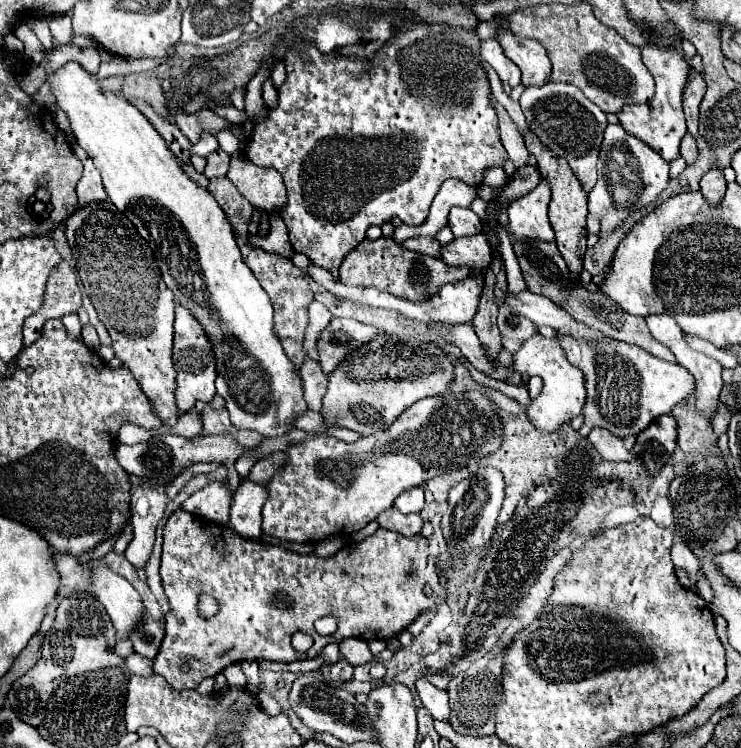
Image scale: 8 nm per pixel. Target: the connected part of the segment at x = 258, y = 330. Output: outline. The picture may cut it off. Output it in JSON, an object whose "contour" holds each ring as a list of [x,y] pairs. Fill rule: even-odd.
{"contour":[[[68,63],[48,75],[48,83],[52,85],[56,103],[70,119],[76,143],[90,155],[96,169],[100,169],[110,201],[134,223],[142,239],[154,251],[160,273],[168,289],[174,293],[174,299],[184,305],[204,327],[216,355],[216,391],[226,401],[232,425],[236,429],[258,431],[264,437],[282,437],[290,433],[294,429],[294,421],[308,411],[302,379],[296,365],[284,353],[284,347],[274,331],[274,311],[266,291],[260,287],[250,267],[242,261],[228,215],[208,189],[200,187],[184,173],[164,137],[122,95],[100,91],[96,77],[86,73],[78,63]]]}

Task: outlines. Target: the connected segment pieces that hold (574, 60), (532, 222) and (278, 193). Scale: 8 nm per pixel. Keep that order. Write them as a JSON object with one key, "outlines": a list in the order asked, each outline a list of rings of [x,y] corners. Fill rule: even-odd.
{"outlines":[[[[584,1],[578,5],[548,3],[526,7],[508,15],[508,23],[512,33],[544,43],[552,61],[552,83],[576,85],[604,113],[618,113],[630,103],[646,103],[654,95],[654,79],[640,59],[640,47],[602,25]]],[[[542,181],[534,191],[514,201],[506,209],[510,219],[510,231],[514,237],[554,241],[554,229],[548,221],[550,197],[552,197],[550,183]]],[[[240,153],[232,155],[228,179],[258,209],[272,213],[284,207],[286,203],[286,187],[282,183],[280,173],[276,173],[274,169],[256,167]]]]}

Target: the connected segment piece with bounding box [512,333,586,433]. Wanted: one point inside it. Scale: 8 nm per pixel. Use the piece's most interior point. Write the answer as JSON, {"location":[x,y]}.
{"location":[562,398]}

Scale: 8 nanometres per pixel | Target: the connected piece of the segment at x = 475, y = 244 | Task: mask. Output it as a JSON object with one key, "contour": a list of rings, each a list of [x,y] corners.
{"contour":[[[478,233],[472,237],[458,237],[452,243],[440,247],[440,259],[448,265],[468,265],[478,269],[488,269],[492,261],[492,249],[486,243],[486,235]]]}

